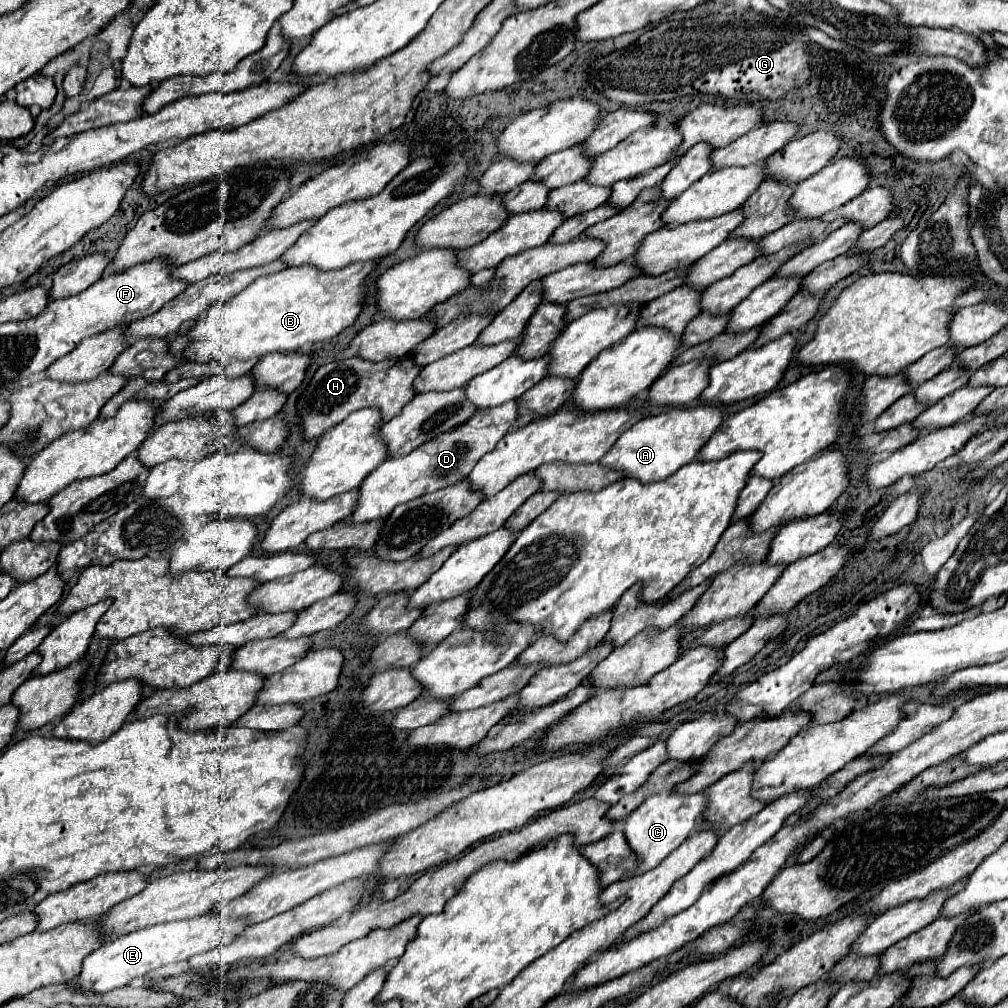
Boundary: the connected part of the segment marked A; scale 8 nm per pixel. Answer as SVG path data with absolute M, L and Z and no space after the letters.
M699 403L687 409L671 409L655 417L645 417L631 429L627 429L599 463L617 471L625 471L627 477L635 477L643 483L661 481L673 475L683 465L691 463L697 457L699 449L719 429L723 419L725 415L721 407L707 403Z

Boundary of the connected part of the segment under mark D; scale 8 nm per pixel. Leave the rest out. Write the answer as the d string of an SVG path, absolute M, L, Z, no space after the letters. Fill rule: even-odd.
M515 399L507 401L503 405L497 405L497 407L479 409L467 423L455 427L453 431L433 437L431 441L423 443L409 455L397 457L397 459L395 457L387 459L359 487L361 497L355 507L355 513L351 515L351 521L363 523L363 521L373 521L373 519L385 519L391 515L391 511L397 505L407 503L425 493L439 491L443 487L449 487L449 485L465 479L473 471L477 461L485 453L493 451L495 445L509 433L509 429L517 421L517 411L519 411L519 405Z

